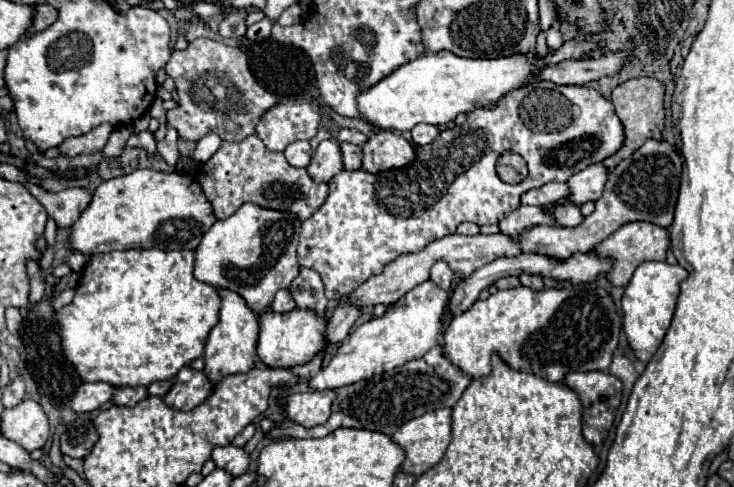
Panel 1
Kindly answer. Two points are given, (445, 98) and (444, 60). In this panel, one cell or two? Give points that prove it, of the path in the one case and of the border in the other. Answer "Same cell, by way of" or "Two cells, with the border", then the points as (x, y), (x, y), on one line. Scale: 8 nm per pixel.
Same cell, by way of (439, 94)

